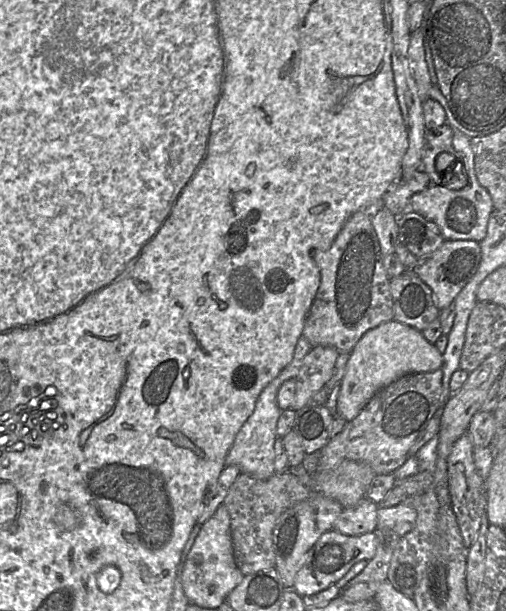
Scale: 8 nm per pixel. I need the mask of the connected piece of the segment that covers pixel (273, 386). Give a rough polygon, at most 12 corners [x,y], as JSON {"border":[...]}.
{"border":[[301,336],[291,362],[260,393],[226,466],[261,480],[276,473],[282,411],[277,392],[296,379],[312,346]]}

